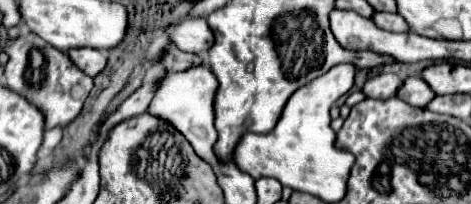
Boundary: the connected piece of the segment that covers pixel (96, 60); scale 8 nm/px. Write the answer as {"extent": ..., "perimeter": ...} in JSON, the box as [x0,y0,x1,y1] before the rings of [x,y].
{"extent":[67,48,107,78],"perimeter":[[[95,48],[69,50],[67,56],[73,60],[73,64],[77,64],[91,78],[99,76],[105,70],[105,66],[107,66],[107,54],[101,52],[101,50],[95,50]]]}

